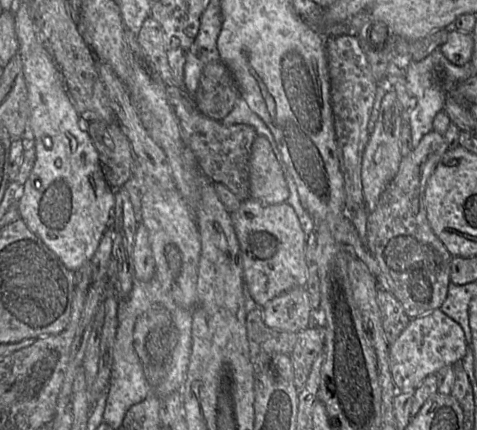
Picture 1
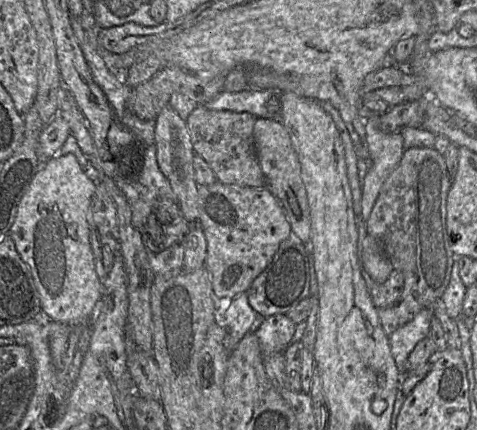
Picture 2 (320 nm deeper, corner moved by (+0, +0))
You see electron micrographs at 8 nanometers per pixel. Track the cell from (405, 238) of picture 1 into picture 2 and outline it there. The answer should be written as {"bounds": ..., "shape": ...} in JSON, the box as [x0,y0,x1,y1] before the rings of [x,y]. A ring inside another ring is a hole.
{"bounds":[365,147,456,336],"shape":[[[412,147],[404,150],[398,165],[388,175],[383,182],[379,194],[375,200],[372,211],[365,221],[367,234],[375,237],[383,247],[383,250],[390,260],[393,269],[399,270],[404,276],[403,290],[397,300],[390,306],[378,309],[378,317],[380,324],[388,336],[396,329],[411,321],[414,316],[424,308],[431,308],[431,305],[437,299],[440,299],[448,286],[451,270],[456,256],[453,254],[449,246],[449,236],[446,229],[446,201],[448,191],[450,189],[452,180],[447,171],[446,163],[442,154],[440,154],[434,147]]]}

